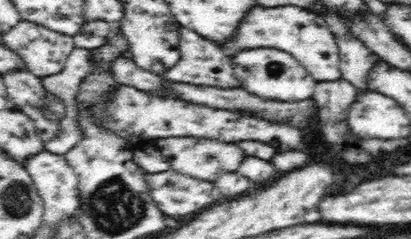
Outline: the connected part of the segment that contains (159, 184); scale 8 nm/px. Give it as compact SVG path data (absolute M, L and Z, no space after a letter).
M171 169L163 173L146 173L144 177L151 200L171 217L195 215L219 201L219 189L211 181L199 181Z

